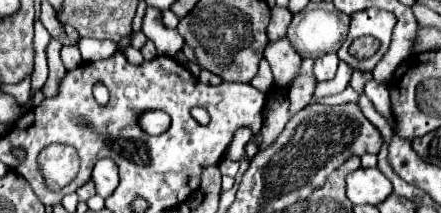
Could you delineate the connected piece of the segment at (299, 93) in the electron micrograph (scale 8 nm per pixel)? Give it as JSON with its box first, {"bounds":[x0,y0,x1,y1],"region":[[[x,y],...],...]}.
{"bounds":[288,58,318,116],"region":[[[304,58],[302,72],[300,72],[298,80],[292,84],[290,92],[288,92],[290,116],[294,116],[296,112],[300,112],[302,108],[306,108],[310,104],[316,84],[318,84],[318,80],[314,76],[314,58]]]}

